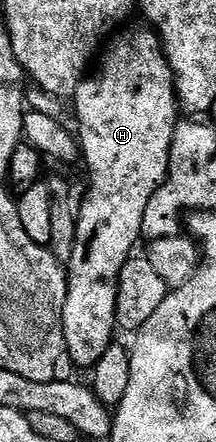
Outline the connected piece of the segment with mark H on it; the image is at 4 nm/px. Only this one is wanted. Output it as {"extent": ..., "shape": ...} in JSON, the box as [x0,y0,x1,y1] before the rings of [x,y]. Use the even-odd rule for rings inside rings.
{"extent":[63,25,181,369],"shape":[[[127,25],[118,33],[110,36],[109,42],[102,48],[101,58],[91,74],[88,74],[80,83],[79,88],[75,90],[73,104],[75,103],[75,115],[79,118],[80,131],[77,131],[77,142],[81,148],[82,162],[87,162],[87,175],[91,178],[91,184],[87,187],[87,196],[83,199],[83,204],[78,204],[77,218],[75,221],[75,232],[77,241],[73,245],[73,257],[69,266],[66,268],[67,273],[67,300],[63,306],[63,342],[65,344],[66,354],[71,355],[71,359],[79,367],[91,369],[96,363],[101,361],[102,354],[113,344],[111,334],[117,331],[115,322],[115,302],[117,301],[117,285],[119,284],[119,274],[121,269],[132,258],[135,242],[140,242],[143,233],[143,222],[145,221],[145,209],[149,209],[149,201],[153,193],[167,179],[167,170],[171,164],[171,146],[173,145],[173,133],[175,126],[181,121],[181,108],[179,97],[175,93],[175,73],[172,71],[167,55],[163,52],[163,45],[159,42],[159,34],[150,26],[131,27]]]}

